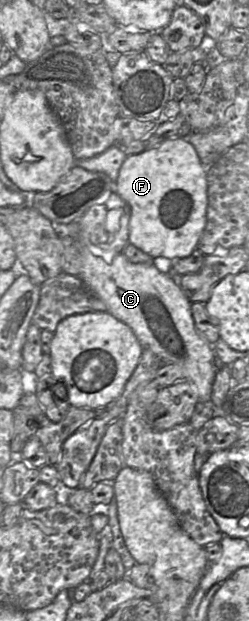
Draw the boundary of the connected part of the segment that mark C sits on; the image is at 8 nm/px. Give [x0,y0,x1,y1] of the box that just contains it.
[79,245,221,401]

